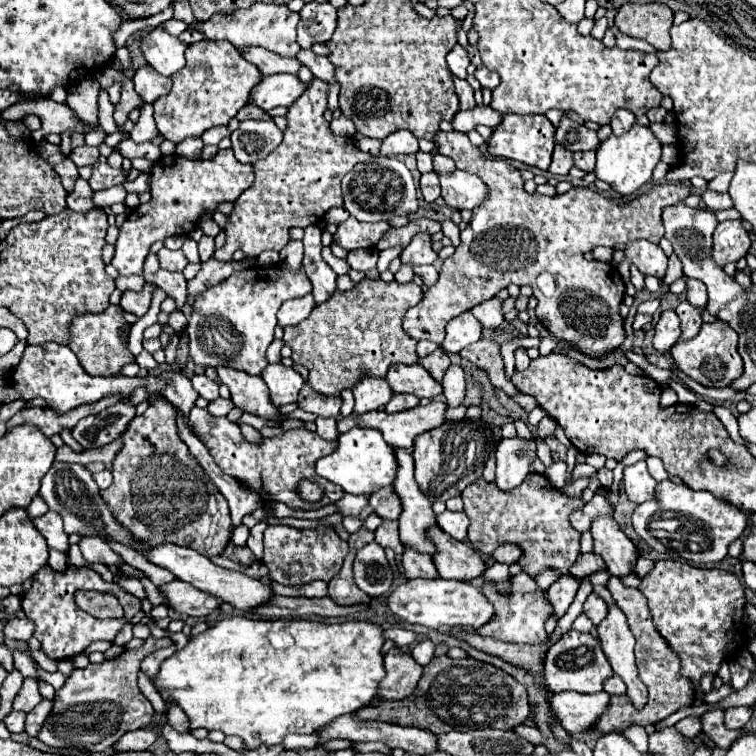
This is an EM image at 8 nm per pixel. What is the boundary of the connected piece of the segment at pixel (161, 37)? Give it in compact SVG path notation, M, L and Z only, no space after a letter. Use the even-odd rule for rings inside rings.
M162 27L152 29L142 39L142 53L148 63L162 75L172 77L186 65L186 49L188 45L182 43L178 37L168 35Z

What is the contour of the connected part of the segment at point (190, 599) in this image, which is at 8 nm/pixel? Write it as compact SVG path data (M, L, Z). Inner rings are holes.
M180 579L160 585L160 593L166 597L166 607L192 617L206 617L222 603L218 597L206 595L204 591L198 591L196 587Z

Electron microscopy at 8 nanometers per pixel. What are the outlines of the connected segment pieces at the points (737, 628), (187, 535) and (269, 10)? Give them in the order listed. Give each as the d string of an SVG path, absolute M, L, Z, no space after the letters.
M664 559L664 561L656 561L654 569L642 579L638 589L648 599L652 619L654 619L654 625L658 627L660 635L664 639L668 639L670 645L676 647L676 651L682 659L682 675L692 677L694 679L694 689L698 691L698 679L704 673L714 673L716 675L720 663L724 661L726 645L736 635L746 633L746 627L744 627L744 621L742 621L746 597L744 597L744 589L740 585L740 581L736 583L736 575L726 571L726 569L702 569L702 567L694 567L686 561Z
M166 399L152 403L144 415L134 417L124 433L124 447L120 449L112 465L114 483L100 493L128 531L136 531L138 539L150 543L170 541L184 547L194 547L206 557L222 553L222 549L230 541L230 511L226 507L226 499L218 495L214 483L206 479L206 473L202 471L202 467L198 467L198 461L192 459L186 443L178 439L178 431L174 427L174 407Z
M252 3L246 9L234 9L230 13L214 13L208 21L192 23L192 31L200 31L206 35L206 39L226 39L230 41L240 53L246 53L250 47L264 47L272 53L278 53L282 57L296 57L302 49L296 43L296 25L300 21L300 15L296 11L290 11L288 5L278 3Z

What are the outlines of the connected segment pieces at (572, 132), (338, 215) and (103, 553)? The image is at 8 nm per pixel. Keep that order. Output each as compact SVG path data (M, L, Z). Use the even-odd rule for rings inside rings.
M564 117L556 127L556 143L570 151L592 151L592 149L598 149L600 139L596 131L584 125L578 125L574 121L568 121Z
M335 207L330 209L323 217L327 224L340 224L350 216L344 207Z
M82 537L82 541L78 543L80 545L80 551L84 555L86 561L92 561L92 563L104 563L106 567L122 567L124 561L118 553L114 553L110 549L110 545L104 541L104 539L98 539L98 537Z

